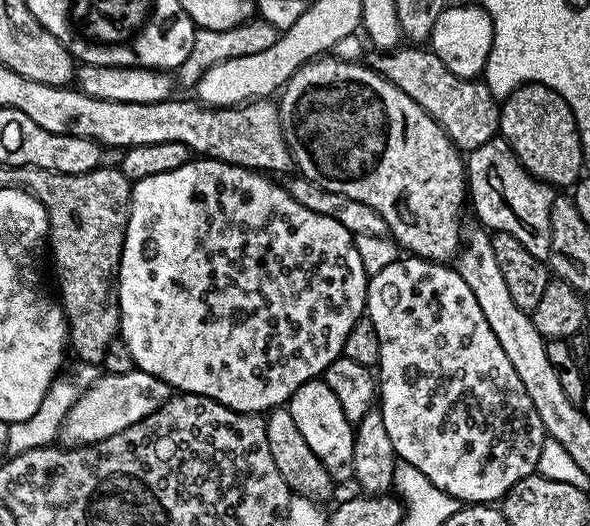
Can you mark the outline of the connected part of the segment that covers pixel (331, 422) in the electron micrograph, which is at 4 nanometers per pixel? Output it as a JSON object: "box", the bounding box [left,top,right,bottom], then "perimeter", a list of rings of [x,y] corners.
{"box":[289,379,355,483],"perimeter":[[[322,379],[306,381],[292,395],[289,408],[301,435],[305,435],[309,447],[317,454],[317,459],[325,463],[325,471],[329,471],[331,478],[337,483],[350,482],[354,478],[353,447],[355,446],[355,430],[353,423],[345,419],[345,411],[341,411],[341,403],[337,403],[337,395],[329,391]]]}

